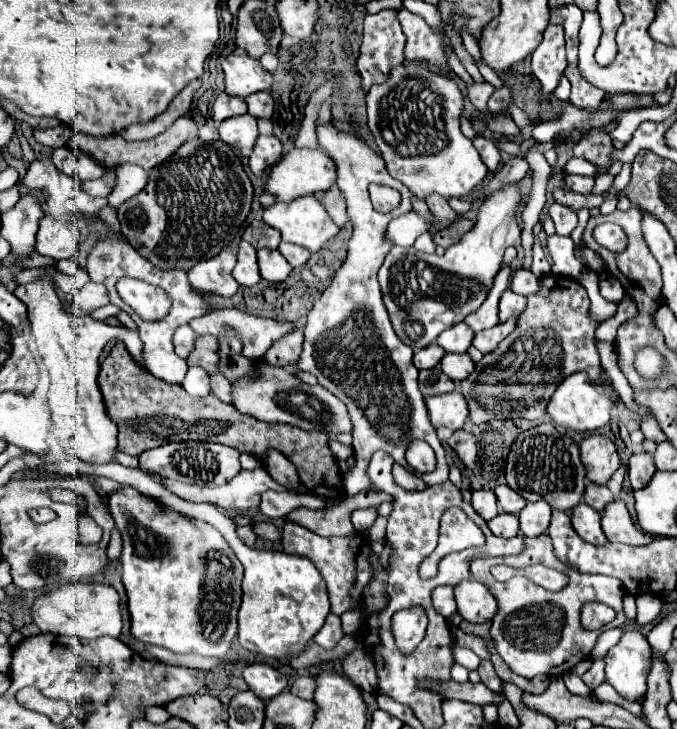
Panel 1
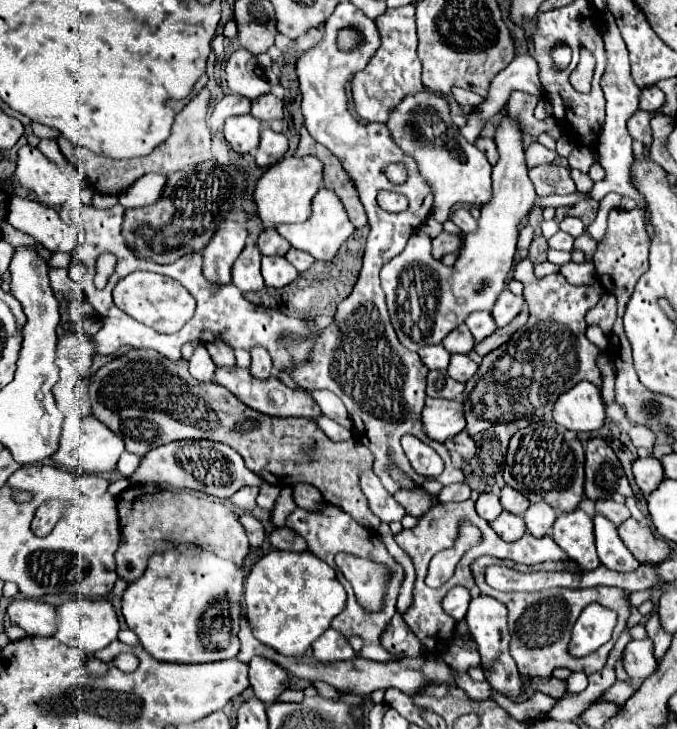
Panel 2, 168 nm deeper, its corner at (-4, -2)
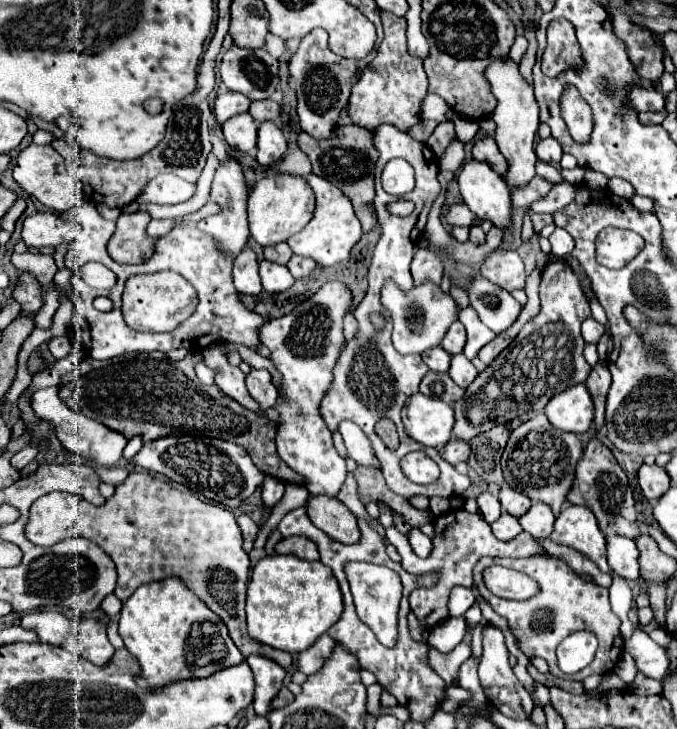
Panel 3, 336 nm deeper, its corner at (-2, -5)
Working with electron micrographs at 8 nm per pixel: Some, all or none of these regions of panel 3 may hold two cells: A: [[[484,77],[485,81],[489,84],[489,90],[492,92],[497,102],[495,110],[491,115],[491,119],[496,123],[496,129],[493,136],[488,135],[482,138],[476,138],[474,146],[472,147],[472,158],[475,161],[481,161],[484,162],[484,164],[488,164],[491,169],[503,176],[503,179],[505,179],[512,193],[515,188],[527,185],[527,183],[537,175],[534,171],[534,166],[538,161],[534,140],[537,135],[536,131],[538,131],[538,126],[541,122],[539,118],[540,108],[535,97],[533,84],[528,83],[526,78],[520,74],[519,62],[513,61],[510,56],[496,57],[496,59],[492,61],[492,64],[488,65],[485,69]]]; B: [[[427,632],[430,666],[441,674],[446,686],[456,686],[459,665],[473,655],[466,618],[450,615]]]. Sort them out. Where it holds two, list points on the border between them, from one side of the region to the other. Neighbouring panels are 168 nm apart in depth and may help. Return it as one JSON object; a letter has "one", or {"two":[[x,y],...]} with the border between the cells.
{"A":{"two":[[493,136],[508,166],[504,175]]},"B":{"two":[[468,634],[446,654],[438,651],[431,645],[429,646]]}}

